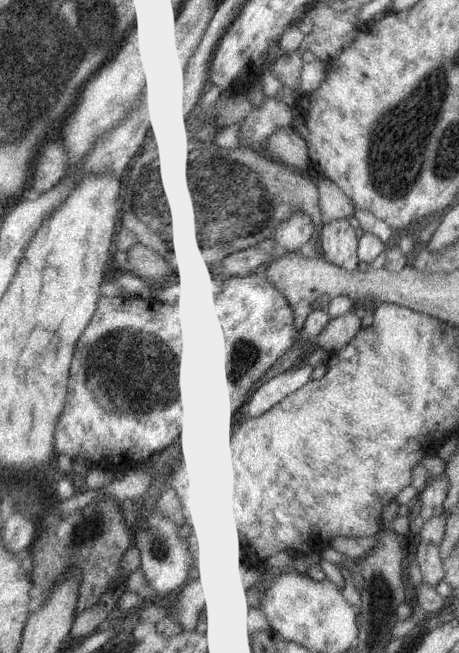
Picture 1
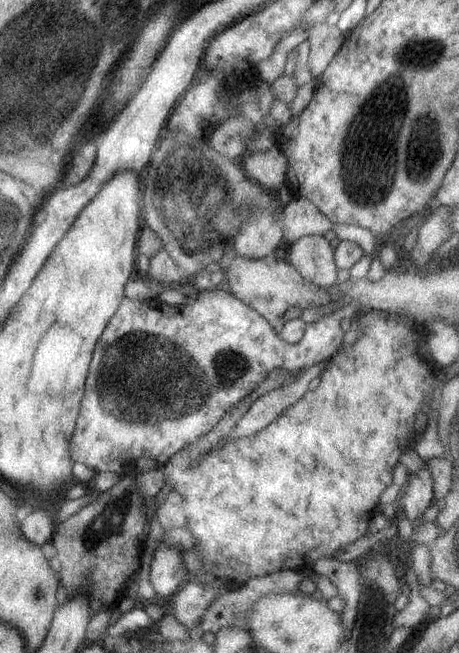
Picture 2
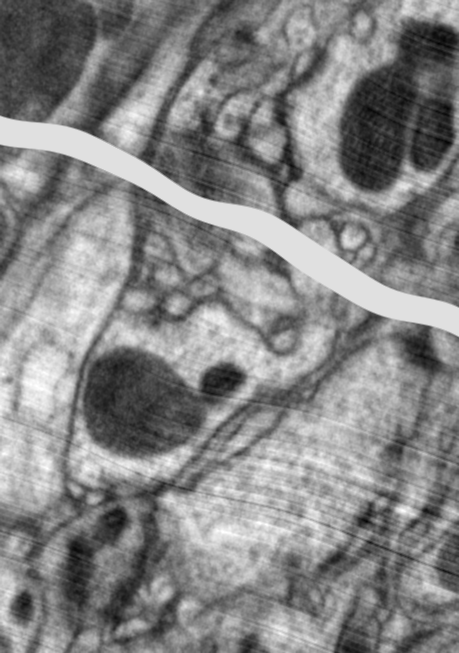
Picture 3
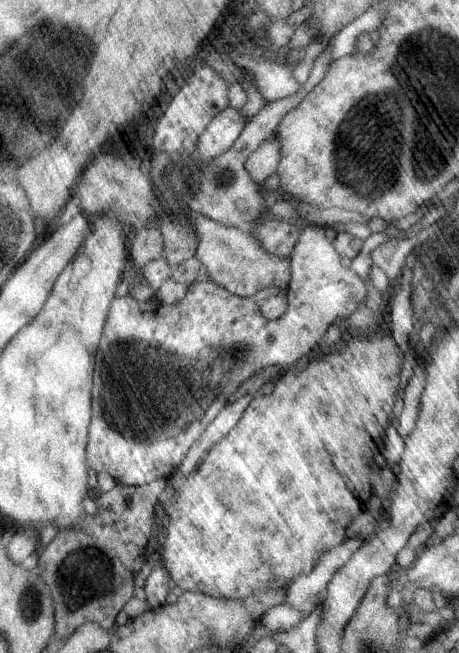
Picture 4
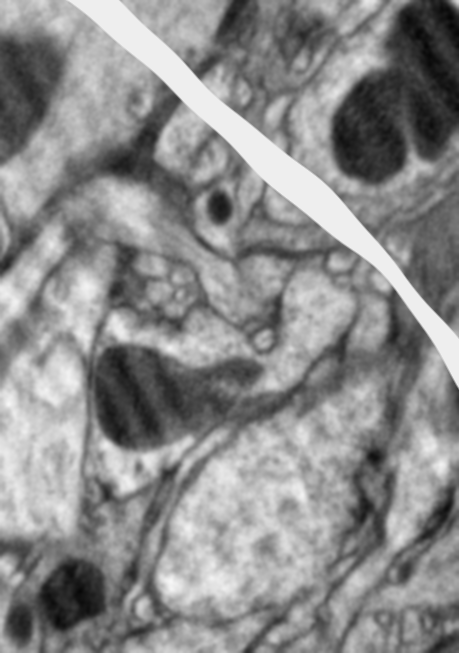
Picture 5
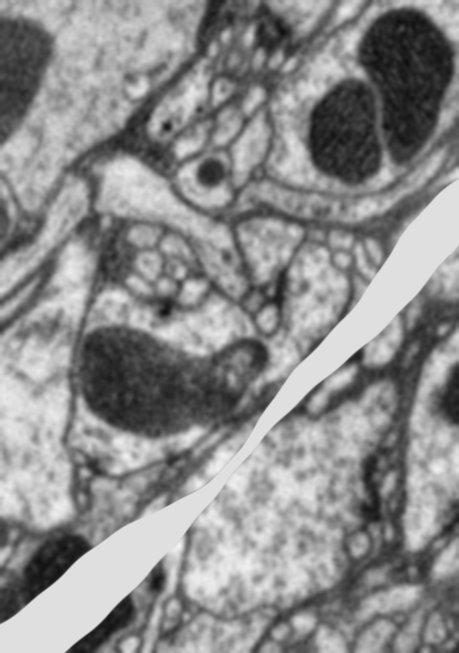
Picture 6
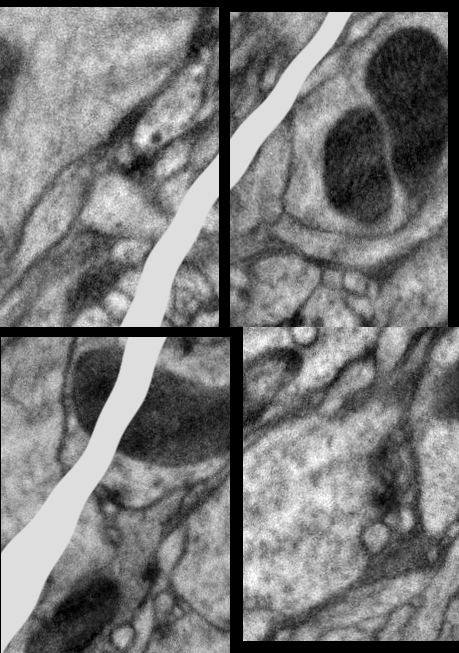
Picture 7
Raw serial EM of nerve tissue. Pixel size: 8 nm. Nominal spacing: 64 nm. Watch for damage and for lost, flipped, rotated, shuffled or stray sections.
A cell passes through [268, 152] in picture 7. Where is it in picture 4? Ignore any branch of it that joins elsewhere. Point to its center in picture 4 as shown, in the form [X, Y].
[262, 164]

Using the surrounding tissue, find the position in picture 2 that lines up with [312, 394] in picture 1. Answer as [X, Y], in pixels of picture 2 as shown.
[314, 404]

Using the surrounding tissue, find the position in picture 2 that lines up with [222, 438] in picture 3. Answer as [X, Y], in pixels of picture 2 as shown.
[233, 416]

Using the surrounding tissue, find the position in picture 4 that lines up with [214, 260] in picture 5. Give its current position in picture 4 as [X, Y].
[215, 230]

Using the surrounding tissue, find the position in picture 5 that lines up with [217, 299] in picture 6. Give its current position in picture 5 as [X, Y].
[216, 323]

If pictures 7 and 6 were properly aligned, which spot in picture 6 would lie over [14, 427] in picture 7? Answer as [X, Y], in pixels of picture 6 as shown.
[20, 402]

